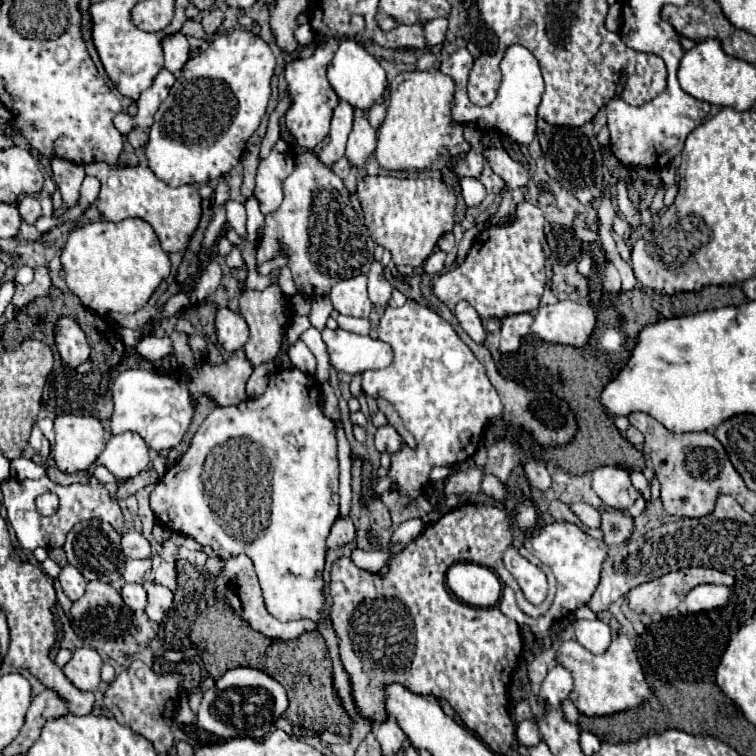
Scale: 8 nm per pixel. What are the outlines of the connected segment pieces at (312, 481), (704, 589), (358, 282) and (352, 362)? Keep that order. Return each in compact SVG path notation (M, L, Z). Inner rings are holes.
M286 369L286 371L278 371L276 375L272 375L268 389L262 397L248 399L240 405L216 407L204 419L204 423L196 431L188 451L182 455L182 459L174 467L170 467L166 471L166 475L158 481L158 485L150 493L150 509L152 509L152 513L154 513L154 517L158 519L160 525L168 527L170 531L178 531L182 535L188 535L202 545L210 545L214 551L220 553L222 559L232 559L240 553L246 553L256 567L256 575L258 575L260 585L262 585L266 609L276 619L280 619L280 621L310 619L314 623L322 623L322 609L324 609L324 579L322 579L322 573L324 573L324 559L326 559L326 537L330 535L332 523L338 519L338 473L340 471L338 471L338 453L336 453L336 429L334 429L334 423L320 409L320 385L316 383L314 377L306 375L300 369ZM206 455L208 455L208 497L206 497L206 487L202 483L202 469L204 469ZM264 509L270 509L270 519L268 519L266 529L262 529Z
M698 585L686 595L686 607L692 613L724 607L730 599L730 589L724 585Z
M358 275L336 283L330 291L330 301L334 309L342 315L368 319L372 311L372 303L366 293L366 275Z
M325 328L325 344L331 365L338 372L354 375L385 368L393 361L393 350L388 343L340 328Z

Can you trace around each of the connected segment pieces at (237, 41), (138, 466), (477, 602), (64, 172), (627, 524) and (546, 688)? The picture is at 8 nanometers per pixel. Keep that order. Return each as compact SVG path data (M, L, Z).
M234 29L220 35L208 45L206 51L202 51L196 57L190 57L182 69L182 75L172 85L172 91L156 111L154 125L150 127L146 157L148 167L154 171L154 175L170 187L180 187L188 183L216 181L220 175L226 175L232 167L236 167L246 147L246 141L258 129L266 113L274 67L276 57L272 55L268 43L260 35L246 29Z
M132 431L114 435L106 443L102 455L98 457L98 463L108 467L120 479L136 477L150 463L148 445L138 433L132 433Z
M474 563L452 565L448 571L448 587L460 601L474 607L492 607L502 595L500 579L488 567Z
M52 159L52 171L54 171L54 181L62 193L62 207L54 211L54 217L64 215L70 207L74 207L80 199L80 185L84 179L84 167L74 165L64 159Z
M602 511L602 533L604 533L604 543L608 547L624 543L632 531L634 531L634 521L630 515L624 513L614 513L614 511Z
M556 665L554 669L548 671L546 679L542 681L540 685L540 693L538 693L538 699L544 707L558 707L572 691L572 675Z

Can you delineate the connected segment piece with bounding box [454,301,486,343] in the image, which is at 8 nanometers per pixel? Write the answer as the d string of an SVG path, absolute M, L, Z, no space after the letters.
M460 301L460 303L456 305L456 309L454 309L454 315L456 315L460 327L472 337L472 341L476 341L476 343L484 343L484 339L486 339L486 331L484 331L484 327L482 327L480 315L476 313L476 309L474 309L470 303Z

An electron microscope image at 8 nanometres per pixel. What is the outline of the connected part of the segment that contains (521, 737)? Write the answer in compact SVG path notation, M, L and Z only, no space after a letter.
M536 717L522 721L522 723L518 725L518 729L516 729L516 737L518 737L518 741L520 741L522 745L526 745L526 747L538 745L538 743L542 741L542 735L540 735Z

